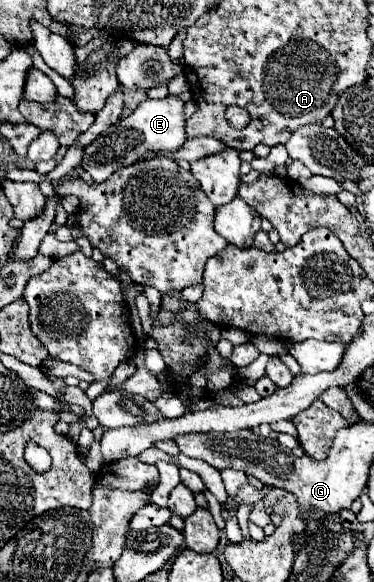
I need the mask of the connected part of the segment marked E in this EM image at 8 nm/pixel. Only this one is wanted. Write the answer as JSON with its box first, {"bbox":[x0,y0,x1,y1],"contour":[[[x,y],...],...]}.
{"bbox":[82,96,186,182],"contour":[[[166,96],[164,100],[146,100],[130,116],[122,118],[102,136],[98,136],[90,146],[86,146],[82,168],[94,178],[94,182],[104,182],[118,168],[134,164],[146,152],[176,150],[186,140],[186,118],[184,102],[180,96]]]}

